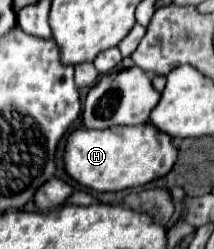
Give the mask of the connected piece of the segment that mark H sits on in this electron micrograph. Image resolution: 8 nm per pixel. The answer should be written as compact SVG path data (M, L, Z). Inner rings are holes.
M150 122L142 126L112 126L106 130L78 128L68 138L64 166L66 172L82 186L98 192L118 192L164 178L178 156L174 146L174 140L166 138L166 134L158 134Z

